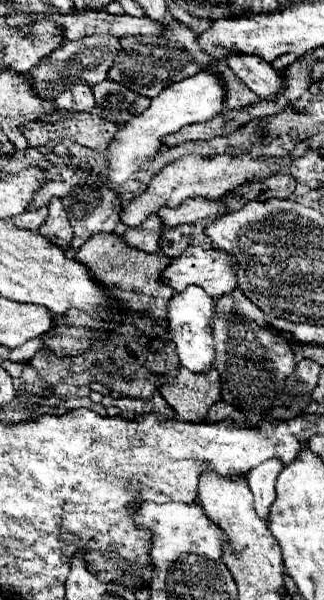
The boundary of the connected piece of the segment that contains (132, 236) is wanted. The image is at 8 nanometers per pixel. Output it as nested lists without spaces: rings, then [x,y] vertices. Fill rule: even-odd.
[[[155,215],[155,217],[149,217],[143,225],[135,229],[127,229],[123,233],[123,239],[127,241],[127,245],[135,245],[135,249],[143,249],[147,253],[159,253],[163,231],[165,231],[163,221],[159,215]]]

